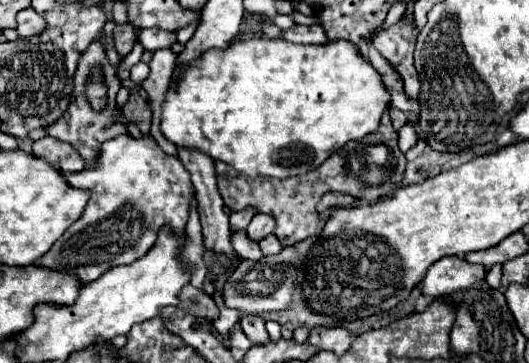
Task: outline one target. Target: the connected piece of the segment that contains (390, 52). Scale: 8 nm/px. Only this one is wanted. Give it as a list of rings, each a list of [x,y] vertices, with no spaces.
[[[413,20],[397,22],[395,26],[379,32],[373,38],[373,46],[377,52],[387,58],[389,64],[401,74],[405,84],[405,94],[409,98],[417,98],[419,94],[419,76],[413,66],[413,50],[415,50],[417,30],[413,28]]]

